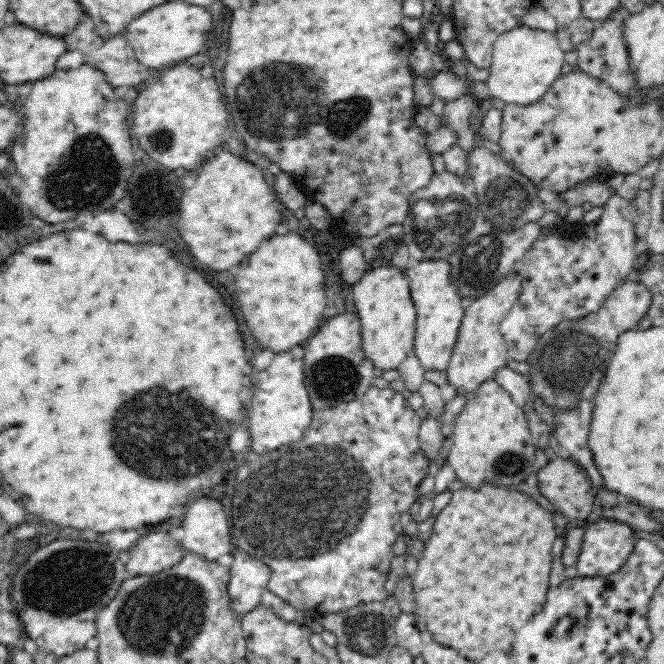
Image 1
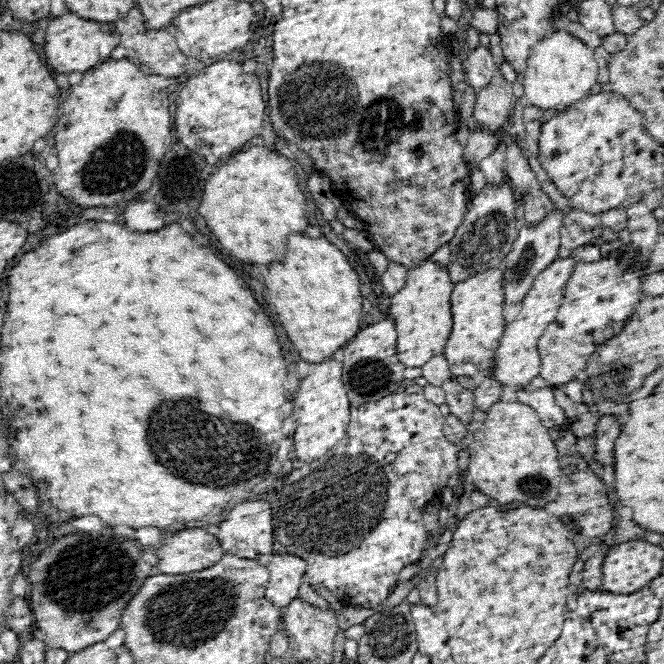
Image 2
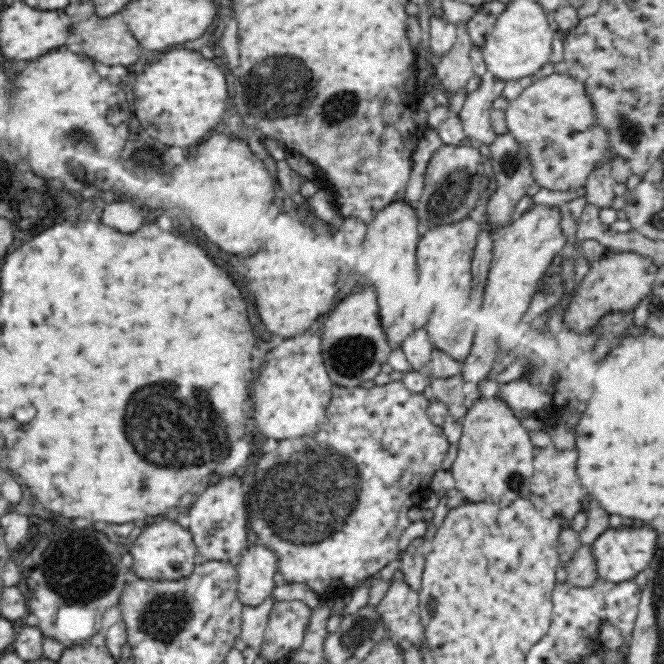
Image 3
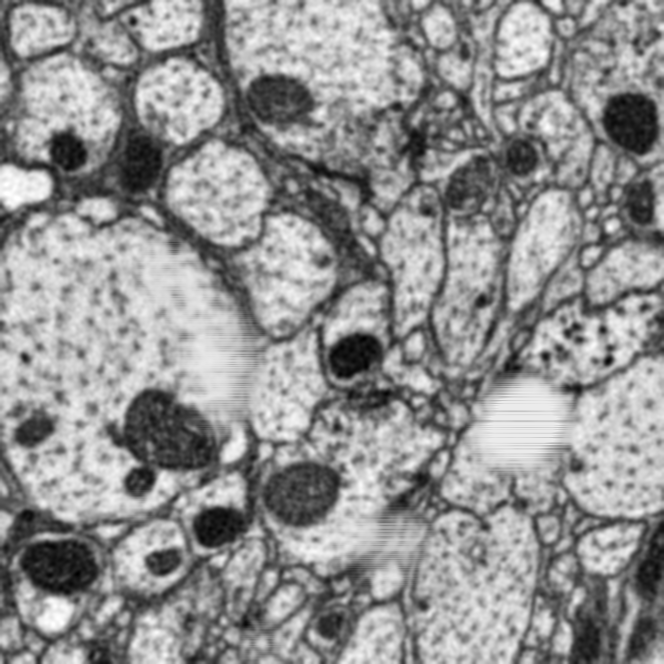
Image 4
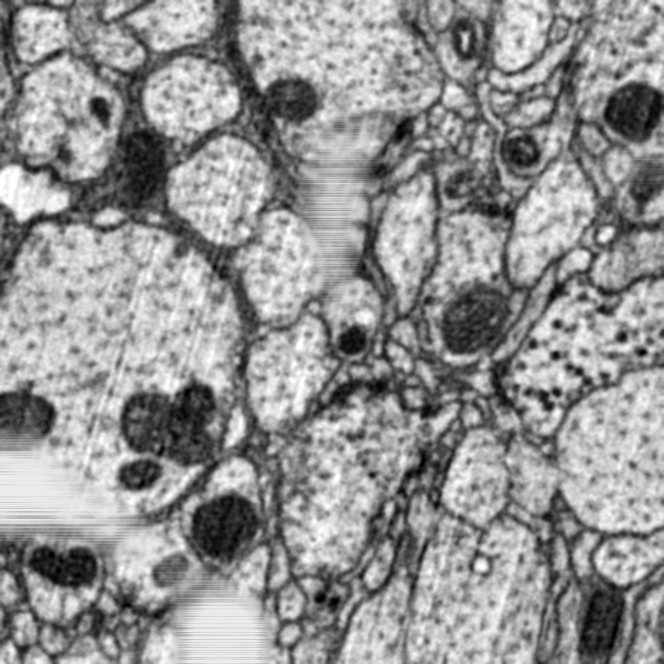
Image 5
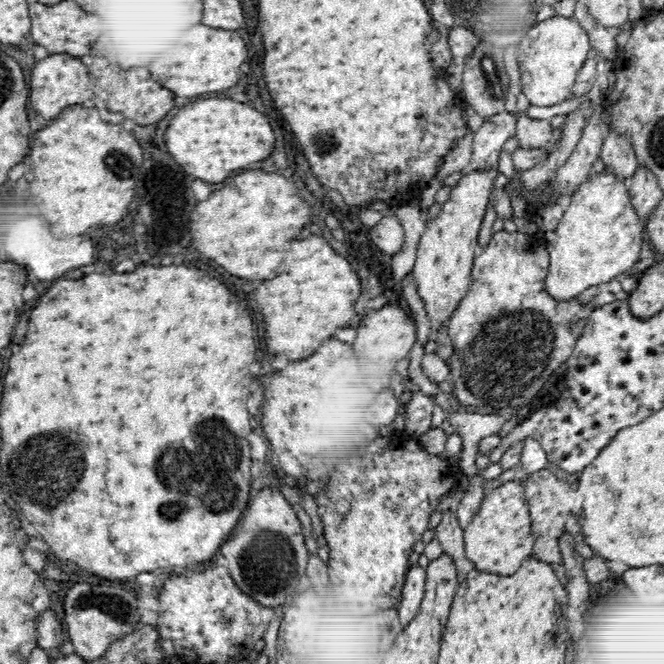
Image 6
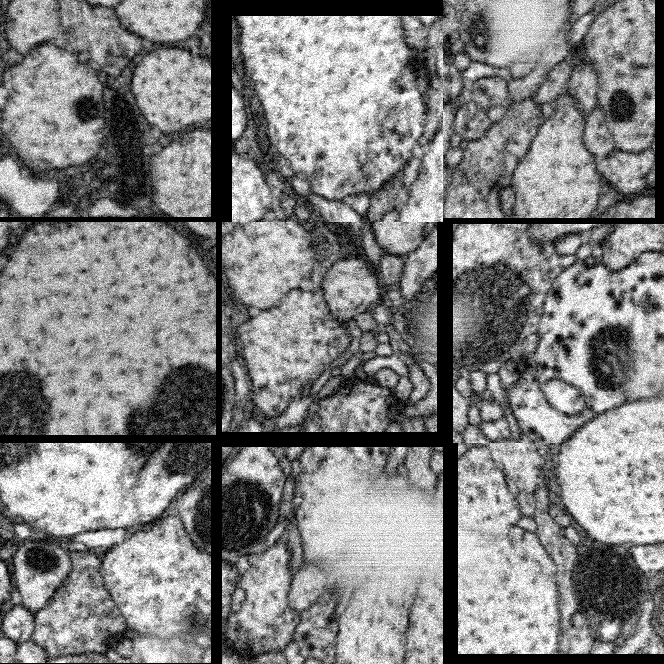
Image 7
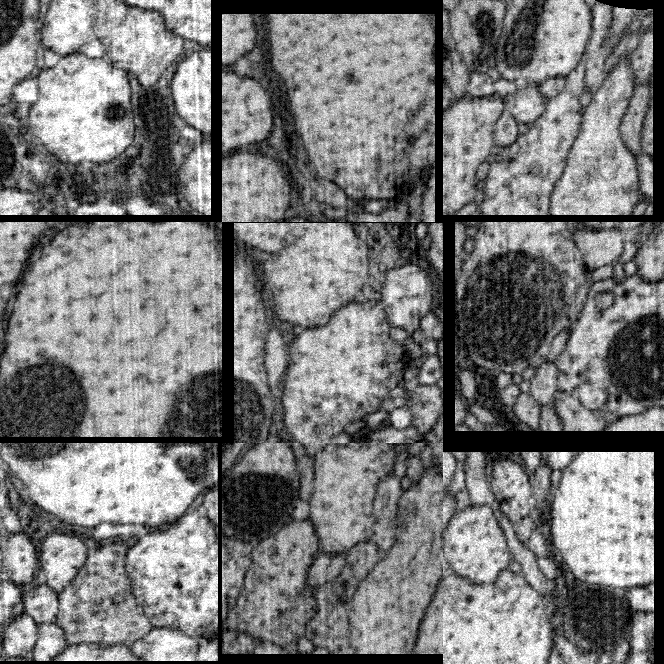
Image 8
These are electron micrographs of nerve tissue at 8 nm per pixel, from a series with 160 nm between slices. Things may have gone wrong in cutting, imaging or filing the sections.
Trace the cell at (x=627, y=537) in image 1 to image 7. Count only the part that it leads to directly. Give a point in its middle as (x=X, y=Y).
(x=649, y=558)

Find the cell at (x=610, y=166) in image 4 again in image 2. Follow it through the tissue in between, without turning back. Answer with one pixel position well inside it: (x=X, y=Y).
(x=597, y=302)

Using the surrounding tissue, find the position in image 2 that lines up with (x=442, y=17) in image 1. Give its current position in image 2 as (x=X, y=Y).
(x=481, y=20)

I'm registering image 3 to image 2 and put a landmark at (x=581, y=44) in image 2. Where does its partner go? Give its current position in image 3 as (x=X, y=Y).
(x=541, y=22)

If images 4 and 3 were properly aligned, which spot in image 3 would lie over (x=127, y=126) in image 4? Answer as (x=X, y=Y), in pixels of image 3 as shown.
(x=126, y=126)

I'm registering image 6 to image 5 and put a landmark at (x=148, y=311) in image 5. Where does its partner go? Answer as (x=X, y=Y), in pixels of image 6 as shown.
(x=166, y=350)

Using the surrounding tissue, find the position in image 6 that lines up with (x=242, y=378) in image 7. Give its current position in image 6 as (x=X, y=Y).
(x=260, y=435)

